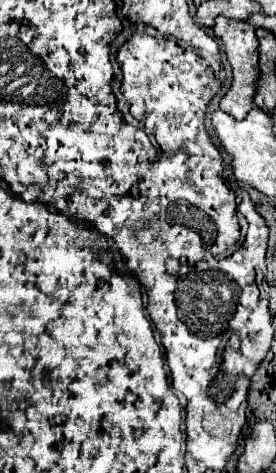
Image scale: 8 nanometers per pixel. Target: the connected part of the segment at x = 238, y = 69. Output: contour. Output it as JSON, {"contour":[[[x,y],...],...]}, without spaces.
{"contour":[[[218,16],[212,30],[214,30],[214,36],[224,42],[228,62],[234,70],[232,84],[230,84],[226,96],[220,100],[220,110],[234,116],[236,120],[242,120],[244,114],[248,114],[252,110],[252,104],[254,104],[254,82],[258,78],[258,40],[256,40],[252,26],[248,26],[246,22],[230,20],[226,16]]]}

